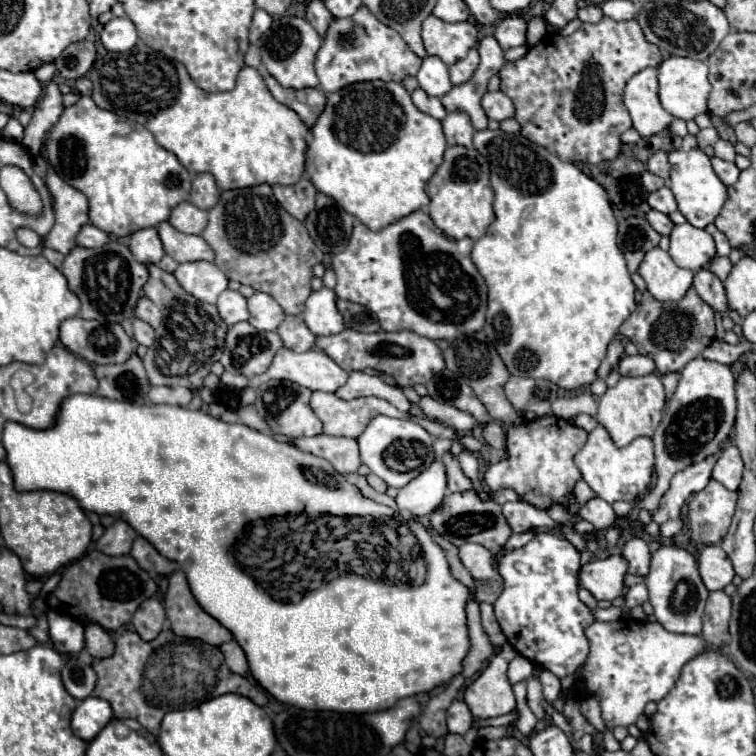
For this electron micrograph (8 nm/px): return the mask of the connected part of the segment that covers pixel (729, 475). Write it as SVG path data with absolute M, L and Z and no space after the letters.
M728 445L722 451L720 459L716 461L712 477L716 481L720 481L726 489L736 491L740 487L740 481L742 481L742 469L744 469L744 463L742 463L742 455L740 455L738 447Z

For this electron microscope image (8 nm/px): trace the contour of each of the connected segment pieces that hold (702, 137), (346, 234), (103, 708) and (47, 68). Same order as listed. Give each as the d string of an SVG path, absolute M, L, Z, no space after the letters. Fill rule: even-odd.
M708 127L708 129L700 129L700 133L696 135L698 137L698 147L704 149L706 145L714 145L718 141L718 133L714 127Z
M318 193L316 209L304 221L314 245L324 253L340 253L352 235L354 217L346 213L334 199Z
M98 697L84 699L72 713L72 731L84 741L92 741L94 735L112 719L110 703Z
M46 63L36 69L34 74L40 82L45 82L51 80L55 72L55 65L53 63Z

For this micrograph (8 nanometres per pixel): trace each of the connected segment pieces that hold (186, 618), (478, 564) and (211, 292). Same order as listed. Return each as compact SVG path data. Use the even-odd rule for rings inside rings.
M180 569L170 575L170 587L164 595L164 607L172 631L180 637L200 639L210 645L222 645L232 639L232 633L198 605L198 601L190 593L184 571Z
M478 543L460 547L460 561L476 581L476 599L480 603L494 603L502 593L502 577L492 567L492 557L492 551Z
M210 261L180 263L174 277L186 293L204 303L216 303L218 295L228 287L226 275Z

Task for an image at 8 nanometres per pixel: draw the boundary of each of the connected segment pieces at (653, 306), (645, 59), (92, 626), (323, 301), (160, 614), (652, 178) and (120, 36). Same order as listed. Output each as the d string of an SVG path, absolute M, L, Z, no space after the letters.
M690 289L680 301L676 303L660 303L648 295L642 295L640 307L622 323L620 333L634 341L638 347L646 351L646 355L656 355L660 351L670 351L670 359L654 359L656 369L660 373L680 371L688 361L698 357L704 347L708 347L714 339L714 311L712 307L698 297L694 289Z
M602 17L598 23L582 23L582 27L570 37L548 33L538 41L538 47L530 47L528 53L518 61L508 61L500 69L500 91L508 95L516 107L514 119L520 123L520 135L554 151L562 161L572 163L600 163L614 159L622 147L622 133L632 127L632 119L624 105L626 81L646 67L658 67L662 55L658 47L642 39L638 23L614 21Z
M86 623L86 627L84 627L84 641L86 641L86 651L96 661L108 659L114 653L112 637L98 623Z
M322 287L308 297L304 323L314 335L334 335L344 329L342 315L336 309L336 293L332 289Z
M150 597L142 603L142 607L138 607L138 611L134 613L130 627L146 641L152 641L164 623L164 607L162 601L158 597Z
M646 171L646 173L642 175L642 185L644 185L648 191L656 191L656 189L660 189L660 187L664 185L664 181L662 181L658 175Z
M110 19L106 25L104 25L104 31L100 35L104 47L108 51L130 51L136 41L138 41L138 35L136 35L136 27L130 19Z

